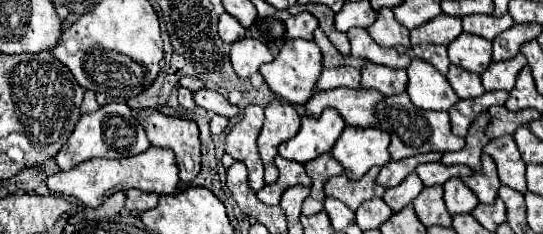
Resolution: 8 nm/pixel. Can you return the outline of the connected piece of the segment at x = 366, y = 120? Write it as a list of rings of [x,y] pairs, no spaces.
[[[330,89],[330,91],[316,91],[310,97],[310,103],[302,105],[306,117],[318,117],[324,109],[336,109],[342,119],[352,127],[376,127],[374,107],[384,97],[374,89]]]

